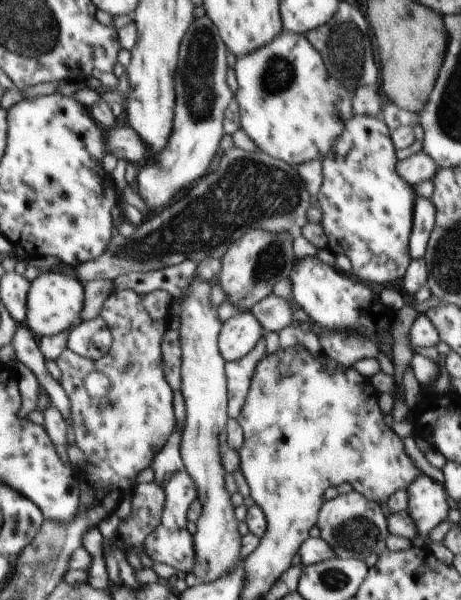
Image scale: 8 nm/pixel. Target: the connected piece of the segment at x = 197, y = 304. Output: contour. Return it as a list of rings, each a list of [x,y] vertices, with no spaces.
[[[196,277],[187,286],[185,295],[177,299],[181,304],[180,313],[180,343],[181,343],[181,392],[183,393],[186,406],[185,426],[181,439],[181,456],[185,470],[190,474],[197,489],[197,498],[202,504],[202,512],[196,520],[196,533],[193,535],[195,547],[195,564],[193,573],[204,583],[215,582],[224,574],[235,570],[242,565],[241,539],[238,532],[238,519],[234,516],[236,506],[231,500],[231,494],[226,490],[226,470],[221,460],[218,435],[227,427],[229,415],[227,414],[227,379],[225,376],[225,359],[218,347],[218,336],[222,323],[218,320],[218,308],[210,302],[210,291],[214,283],[203,282]]]

